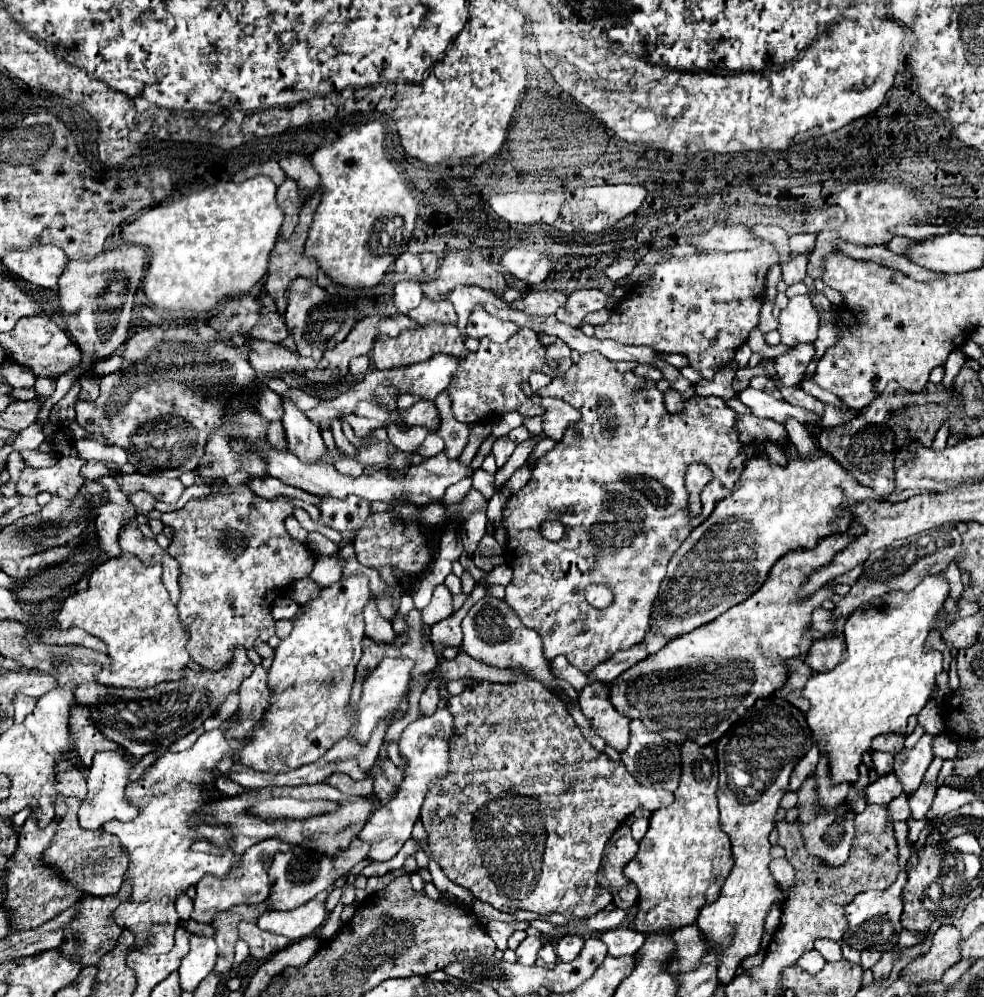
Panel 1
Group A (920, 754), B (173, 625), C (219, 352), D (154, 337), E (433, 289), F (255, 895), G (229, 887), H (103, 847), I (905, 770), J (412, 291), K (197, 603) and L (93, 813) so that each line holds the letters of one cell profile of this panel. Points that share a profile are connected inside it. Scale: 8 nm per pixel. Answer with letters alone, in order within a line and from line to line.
A I
B
C D
E
F G
H
J
K
L

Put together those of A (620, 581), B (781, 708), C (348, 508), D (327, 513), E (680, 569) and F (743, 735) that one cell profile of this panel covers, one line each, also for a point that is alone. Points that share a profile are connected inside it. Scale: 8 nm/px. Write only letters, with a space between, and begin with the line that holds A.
A
B F
C D
E

